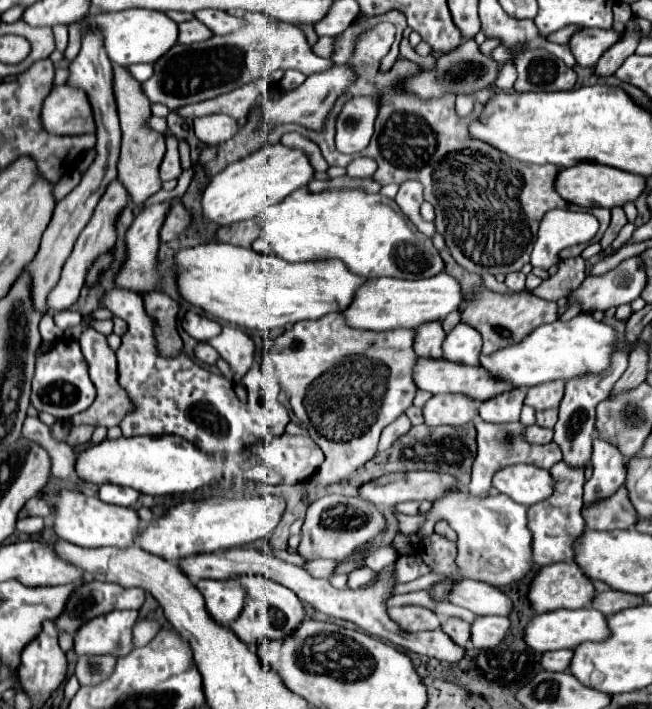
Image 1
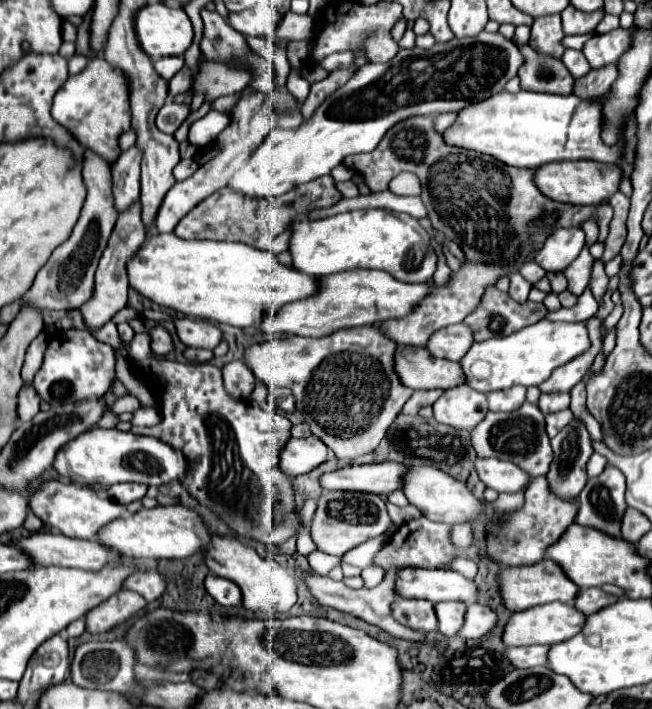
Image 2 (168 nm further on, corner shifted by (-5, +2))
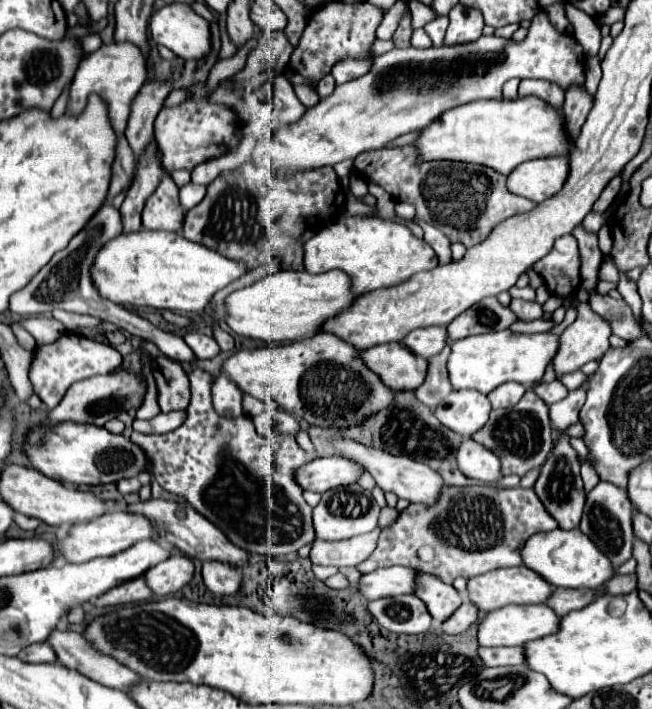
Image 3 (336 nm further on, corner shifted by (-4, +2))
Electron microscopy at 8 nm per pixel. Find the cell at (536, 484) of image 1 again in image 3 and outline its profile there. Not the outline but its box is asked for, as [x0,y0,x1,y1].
[456,439,500,485]

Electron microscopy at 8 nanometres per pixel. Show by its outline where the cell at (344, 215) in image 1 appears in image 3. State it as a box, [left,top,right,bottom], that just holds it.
[304,217,438,295]

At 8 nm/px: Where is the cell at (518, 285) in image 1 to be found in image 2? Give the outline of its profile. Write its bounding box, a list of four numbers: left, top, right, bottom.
[509,271,533,301]

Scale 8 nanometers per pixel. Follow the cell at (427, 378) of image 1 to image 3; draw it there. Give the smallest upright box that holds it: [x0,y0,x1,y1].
[358,343,428,391]

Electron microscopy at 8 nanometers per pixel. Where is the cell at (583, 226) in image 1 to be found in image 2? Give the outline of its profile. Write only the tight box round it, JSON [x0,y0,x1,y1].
[535,229,585,271]

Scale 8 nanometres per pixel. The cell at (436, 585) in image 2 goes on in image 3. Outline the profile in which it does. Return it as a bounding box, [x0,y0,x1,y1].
[356,567,414,599]

